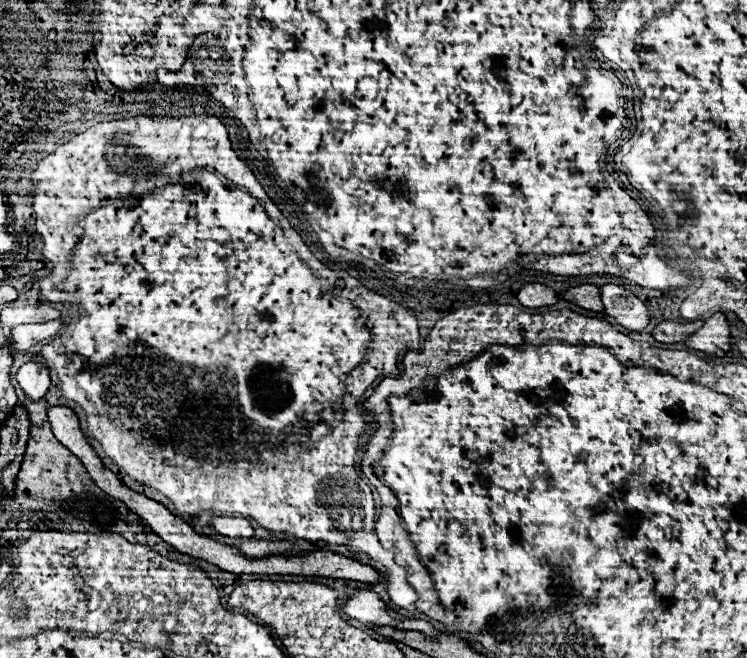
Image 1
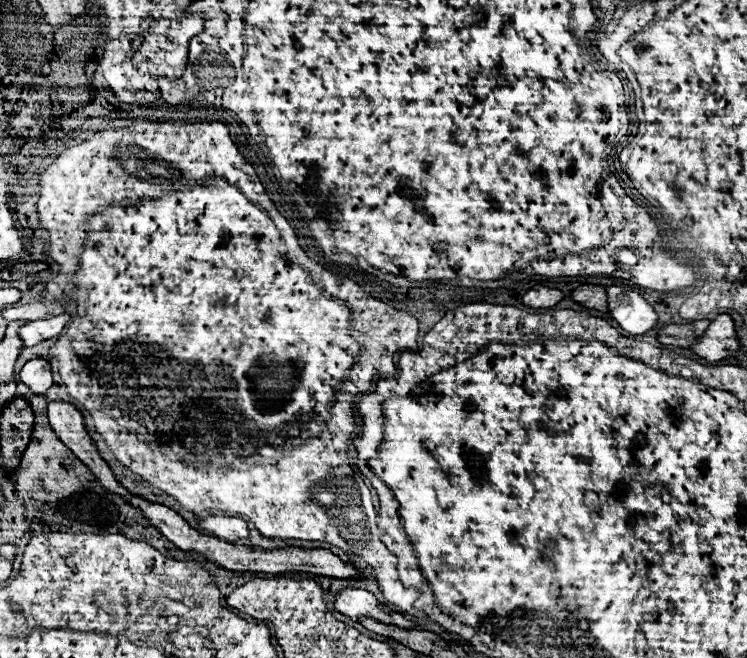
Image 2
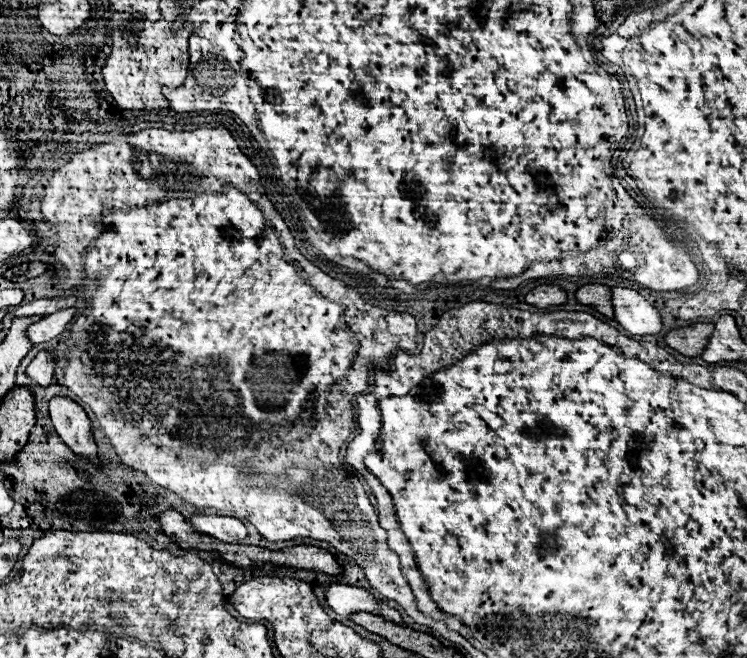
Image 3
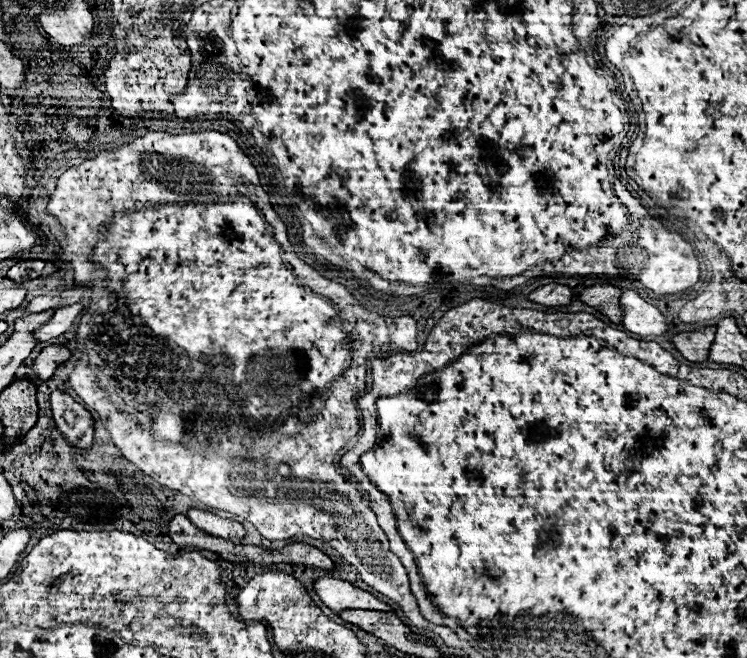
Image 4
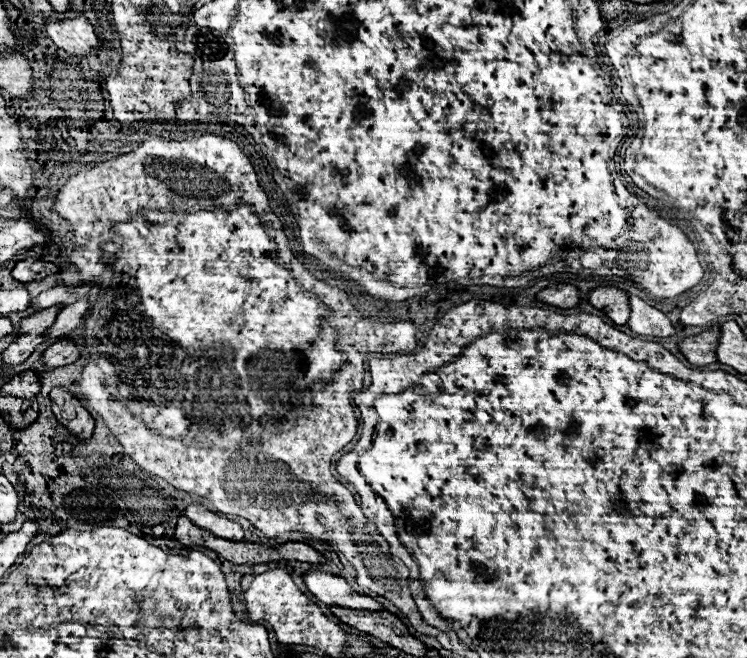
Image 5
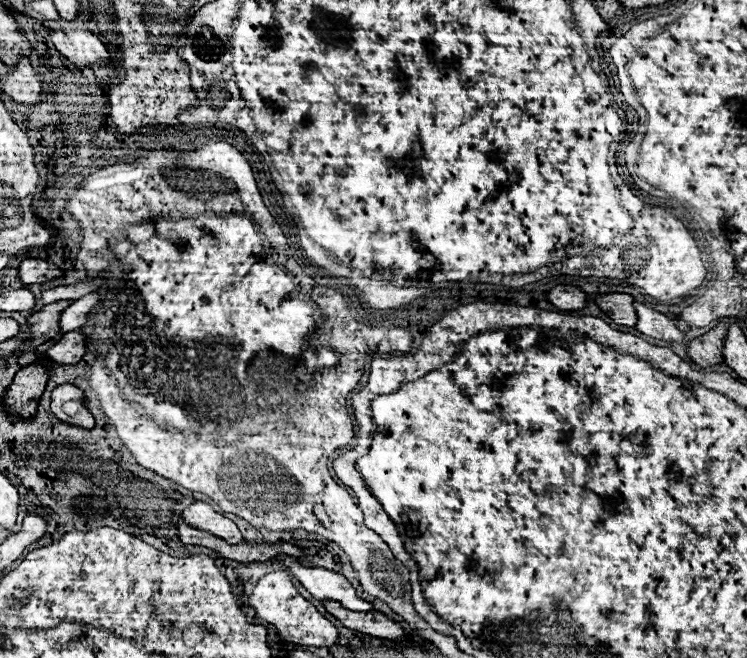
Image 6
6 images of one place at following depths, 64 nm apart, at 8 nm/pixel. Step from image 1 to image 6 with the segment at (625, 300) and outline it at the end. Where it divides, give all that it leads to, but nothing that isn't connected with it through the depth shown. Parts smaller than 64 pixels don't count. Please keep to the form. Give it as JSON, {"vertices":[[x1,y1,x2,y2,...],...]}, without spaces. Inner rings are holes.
{"vertices":[[634,302,634,308,636,308,636,316,638,316,638,322,636,322,636,330,642,332,644,336,652,336,652,338,658,338,658,340,668,340,668,342,682,342,682,332,674,326,674,322,662,314,662,312,656,312,648,306,644,306,642,302]]}

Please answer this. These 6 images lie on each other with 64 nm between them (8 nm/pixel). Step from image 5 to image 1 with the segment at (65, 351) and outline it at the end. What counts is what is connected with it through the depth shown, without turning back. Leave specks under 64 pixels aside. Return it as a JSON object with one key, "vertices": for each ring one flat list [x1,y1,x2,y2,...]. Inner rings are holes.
{"vertices":[[26,362,18,372,16,372,16,382,24,390,24,394,30,400,40,400,48,388,50,388,50,374,44,364,38,362]]}

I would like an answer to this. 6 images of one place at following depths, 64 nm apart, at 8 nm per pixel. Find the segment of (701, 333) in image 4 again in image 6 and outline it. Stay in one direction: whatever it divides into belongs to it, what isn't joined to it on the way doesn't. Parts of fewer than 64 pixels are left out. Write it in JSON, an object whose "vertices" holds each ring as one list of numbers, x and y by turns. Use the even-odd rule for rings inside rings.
{"vertices":[[716,324,710,332,702,334,700,338,694,338,688,342,688,358,706,368,706,366,716,366,722,364,722,346,724,346,724,336,726,336,726,324]]}

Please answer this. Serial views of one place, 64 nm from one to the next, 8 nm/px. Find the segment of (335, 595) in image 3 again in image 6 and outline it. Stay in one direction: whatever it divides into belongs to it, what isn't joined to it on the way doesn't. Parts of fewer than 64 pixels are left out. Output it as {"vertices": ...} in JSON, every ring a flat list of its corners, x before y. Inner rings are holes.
{"vertices":[[278,556,278,560,290,568,290,572,300,580,300,584,318,600,336,600,344,608,354,612,370,612,374,610,374,604,368,600,362,600,356,596,352,584,338,572,326,570,326,568,308,568,300,566,294,558]]}

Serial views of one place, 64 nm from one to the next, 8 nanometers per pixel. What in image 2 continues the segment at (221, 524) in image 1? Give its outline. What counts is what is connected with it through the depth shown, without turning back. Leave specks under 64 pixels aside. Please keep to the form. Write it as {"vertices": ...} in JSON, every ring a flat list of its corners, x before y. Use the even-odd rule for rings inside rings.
{"vertices":[[208,516,200,522,200,528,204,532,210,532,216,538,234,542,238,538,248,538,248,524,242,518,230,518,230,516]]}

